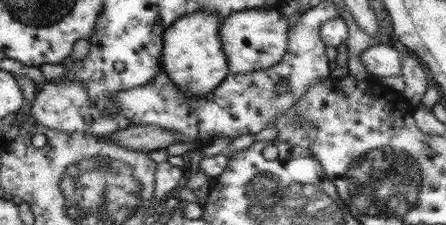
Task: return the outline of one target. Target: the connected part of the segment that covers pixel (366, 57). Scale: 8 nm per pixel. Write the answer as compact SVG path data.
M373 43L359 54L359 59L366 73L376 79L398 75L400 70L399 53L389 45Z

